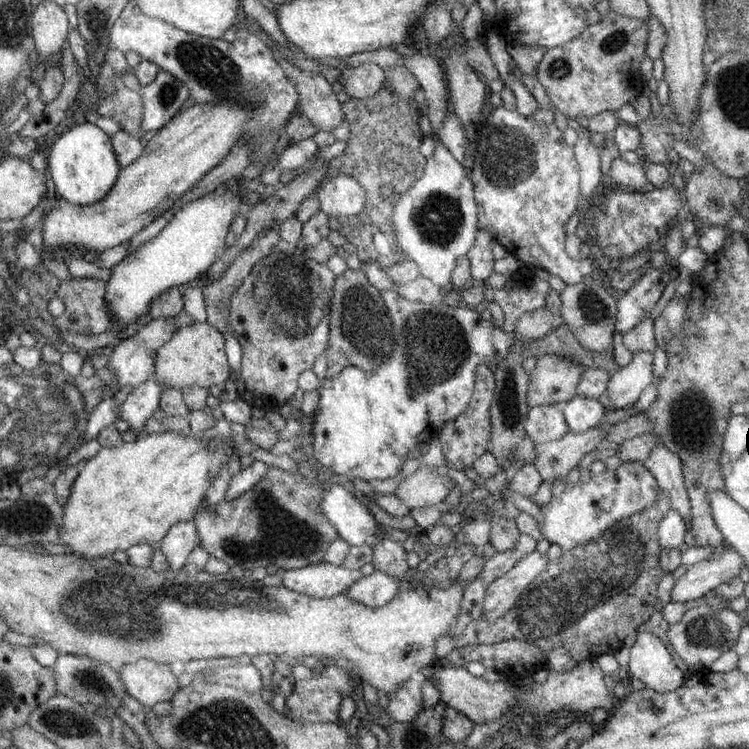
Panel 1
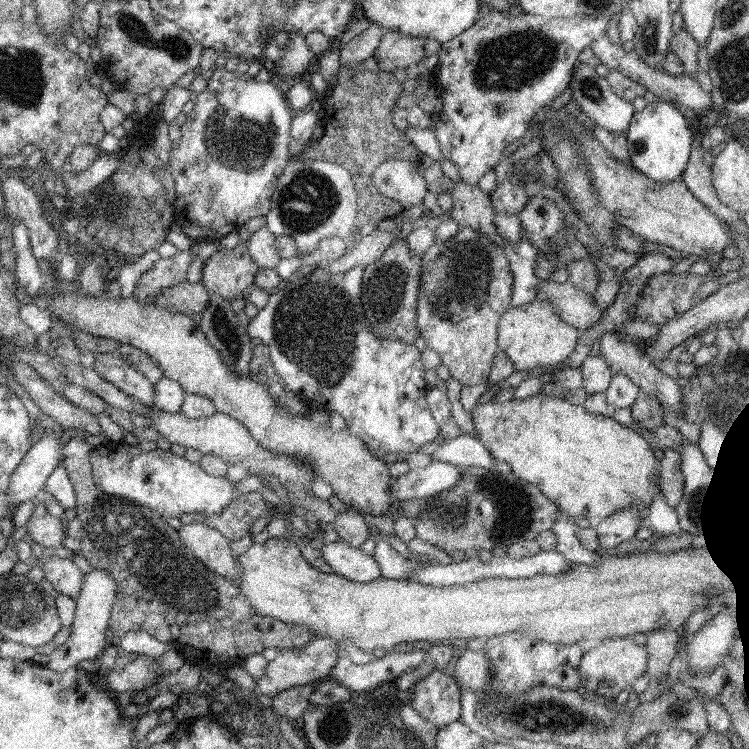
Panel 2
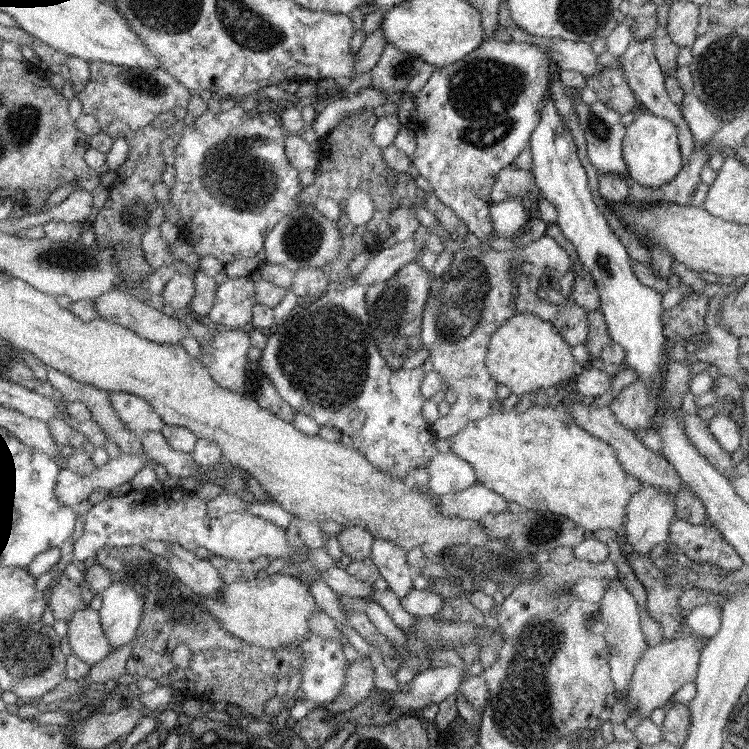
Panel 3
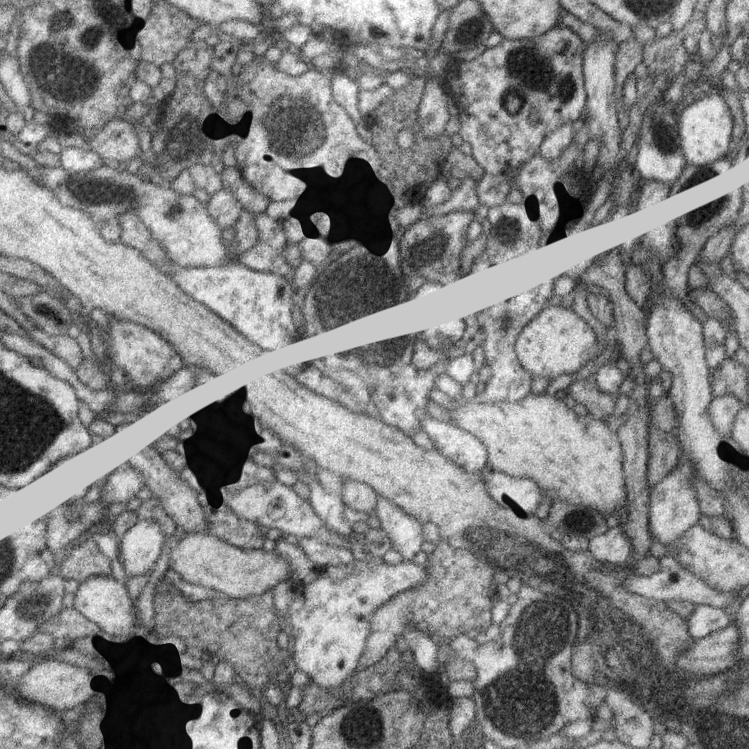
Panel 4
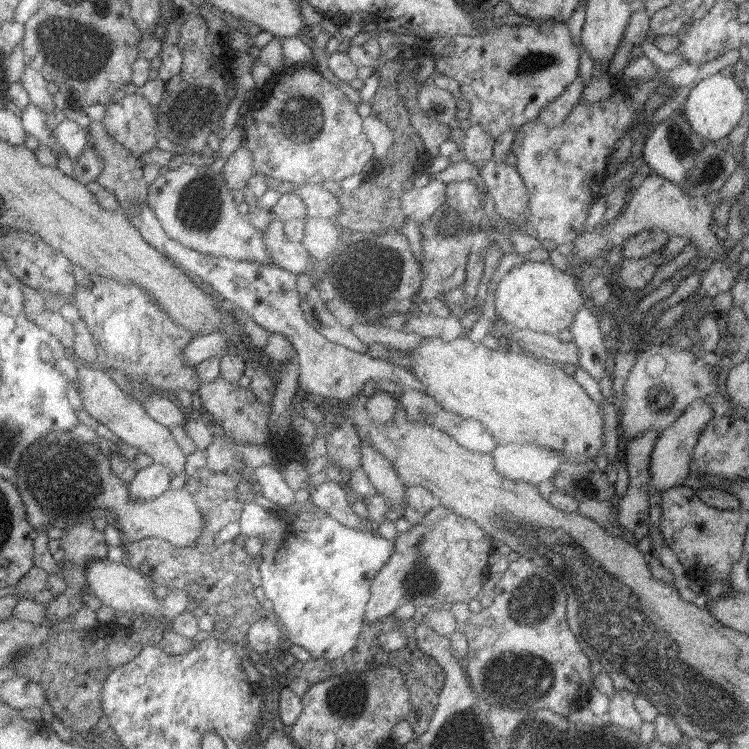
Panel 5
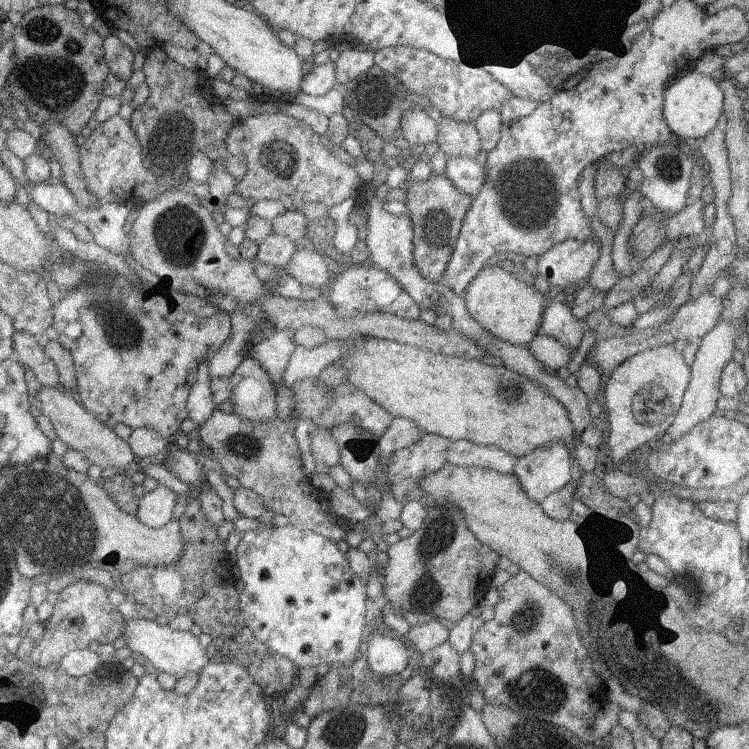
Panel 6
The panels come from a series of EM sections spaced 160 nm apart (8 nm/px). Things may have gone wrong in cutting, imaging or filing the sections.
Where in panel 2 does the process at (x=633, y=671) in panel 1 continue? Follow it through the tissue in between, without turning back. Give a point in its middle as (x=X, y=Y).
(x=89, y=637)

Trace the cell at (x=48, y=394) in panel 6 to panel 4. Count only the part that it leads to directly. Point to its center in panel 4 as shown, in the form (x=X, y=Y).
(x=183, y=504)

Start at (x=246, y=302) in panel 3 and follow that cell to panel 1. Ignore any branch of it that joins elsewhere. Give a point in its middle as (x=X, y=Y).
(x=526, y=295)

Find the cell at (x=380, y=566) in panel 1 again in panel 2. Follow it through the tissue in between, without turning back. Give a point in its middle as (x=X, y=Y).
(x=352, y=529)

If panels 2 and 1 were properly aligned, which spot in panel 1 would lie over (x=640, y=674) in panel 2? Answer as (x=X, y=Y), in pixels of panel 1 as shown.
(x=95, y=689)

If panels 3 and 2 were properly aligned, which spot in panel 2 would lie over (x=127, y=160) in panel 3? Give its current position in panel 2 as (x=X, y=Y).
(x=140, y=115)

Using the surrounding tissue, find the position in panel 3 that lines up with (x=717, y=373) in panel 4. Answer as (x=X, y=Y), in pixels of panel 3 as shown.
(x=686, y=361)

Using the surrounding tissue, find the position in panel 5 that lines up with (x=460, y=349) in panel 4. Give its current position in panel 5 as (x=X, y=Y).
(x=447, y=313)

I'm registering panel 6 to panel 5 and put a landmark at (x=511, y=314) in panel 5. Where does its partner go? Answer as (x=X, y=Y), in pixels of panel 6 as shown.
(x=493, y=331)

